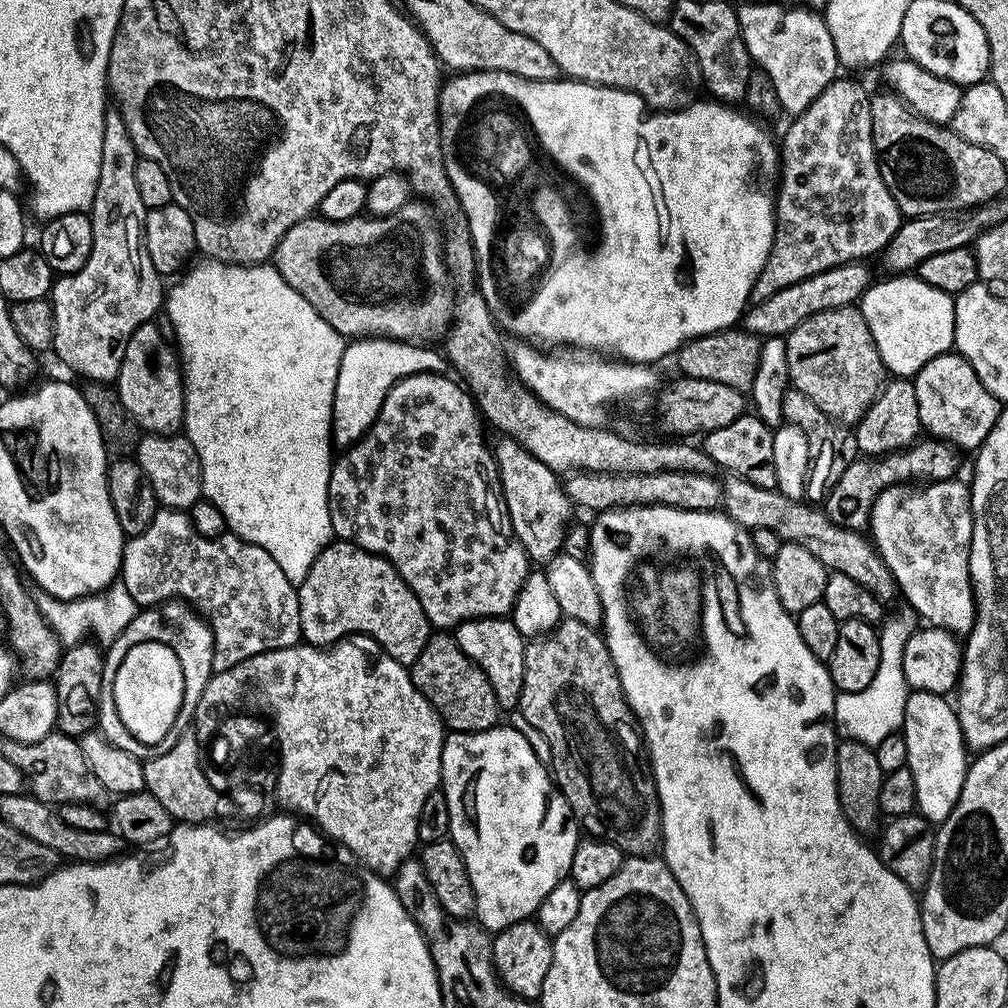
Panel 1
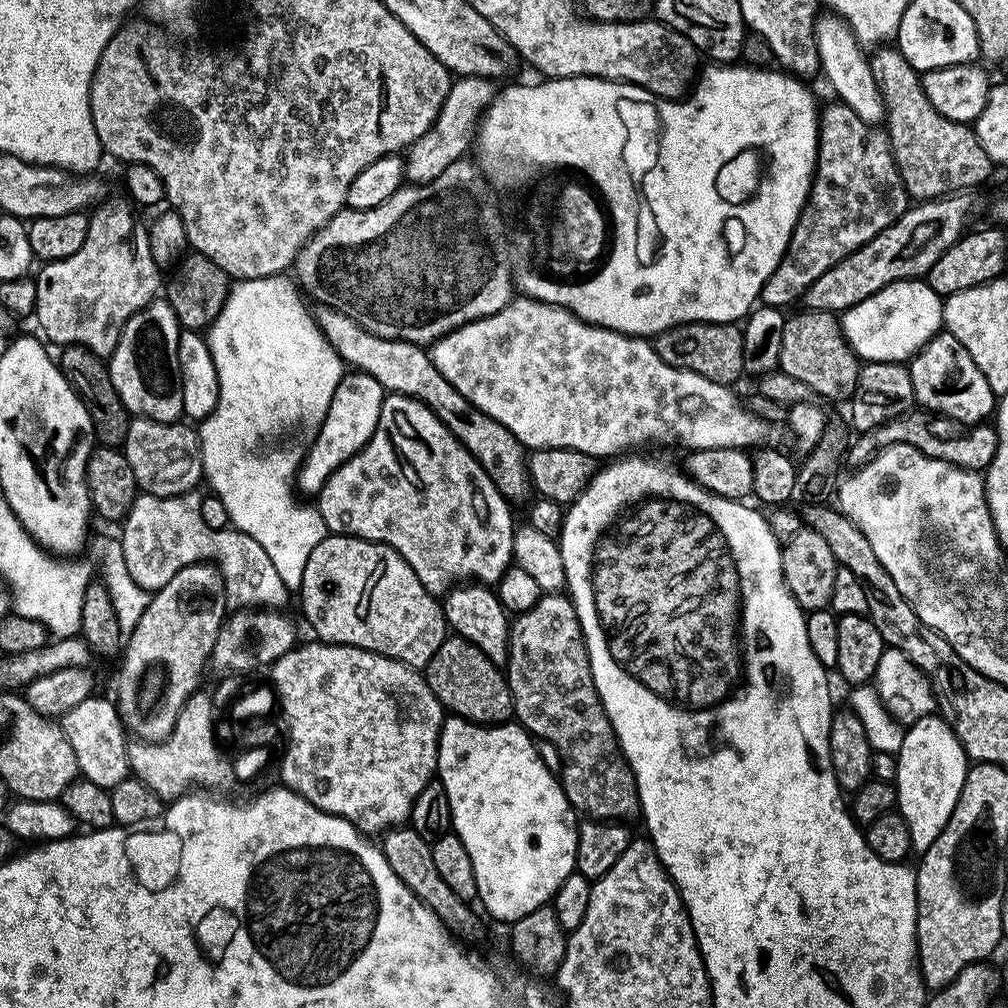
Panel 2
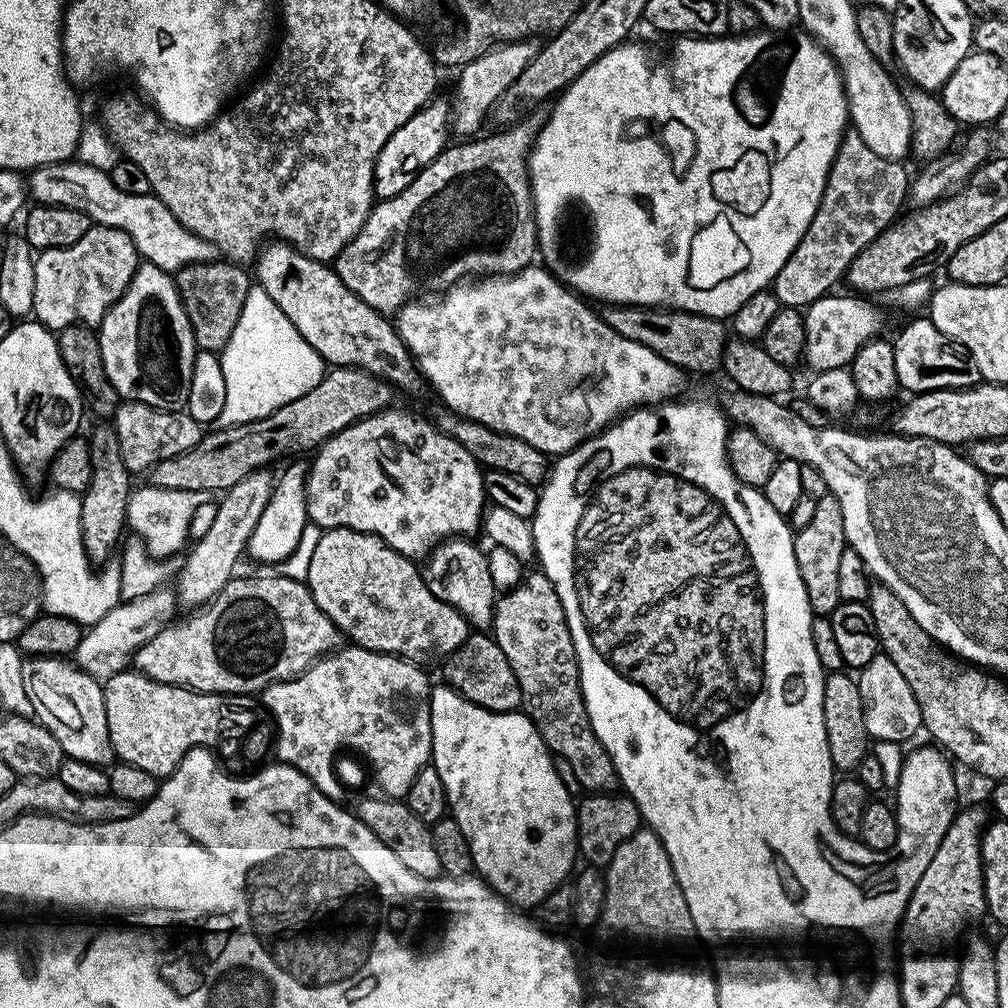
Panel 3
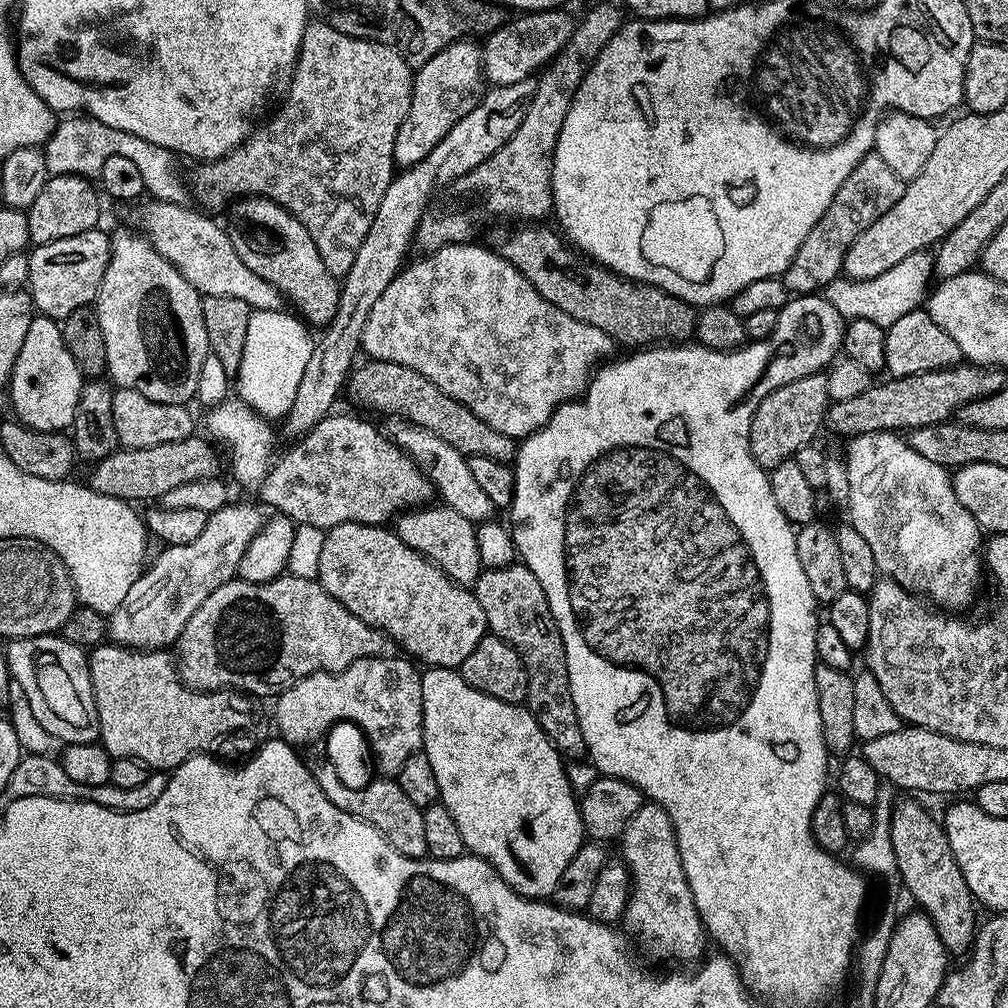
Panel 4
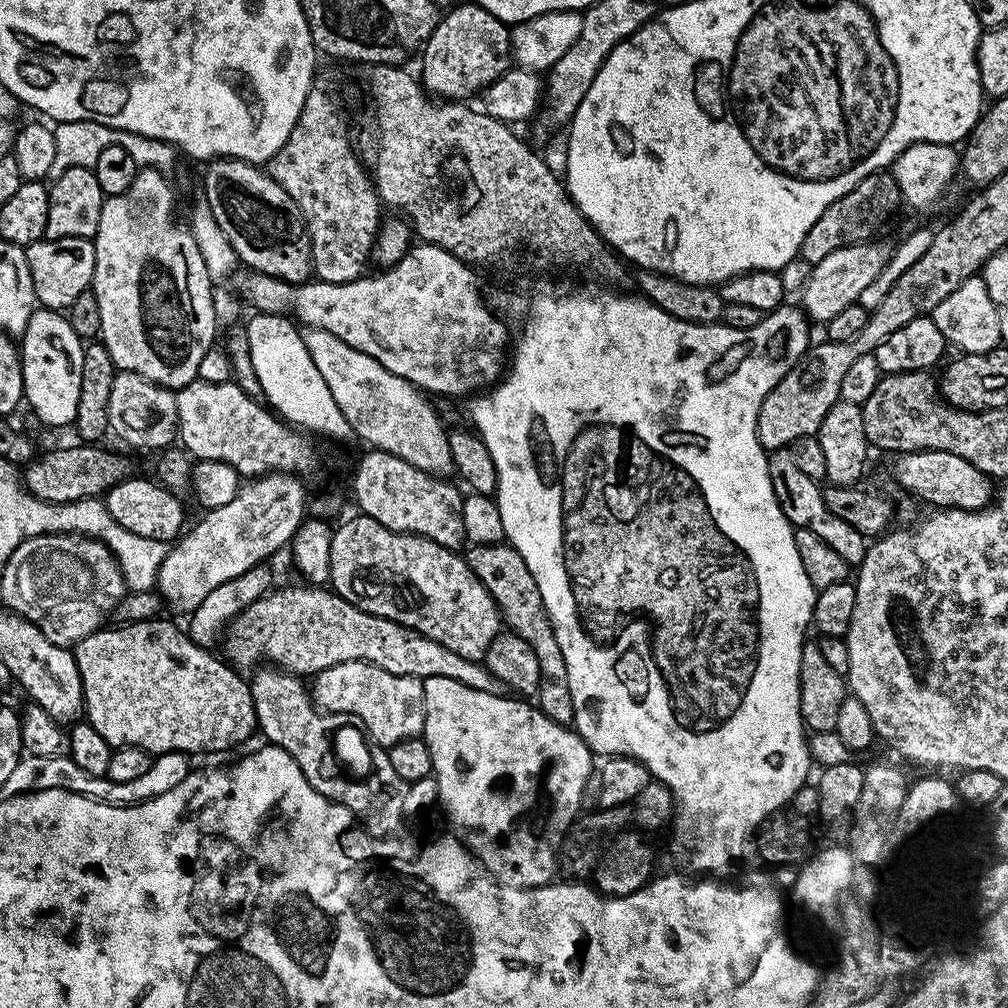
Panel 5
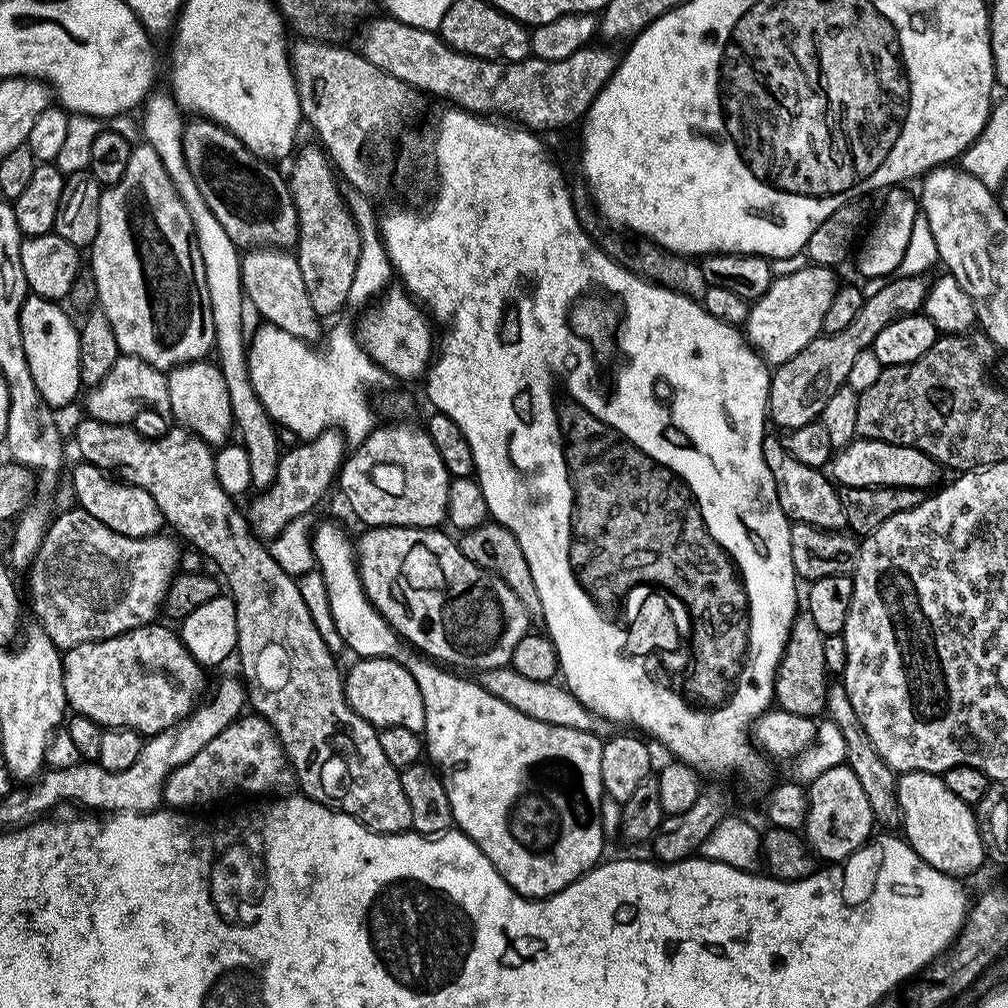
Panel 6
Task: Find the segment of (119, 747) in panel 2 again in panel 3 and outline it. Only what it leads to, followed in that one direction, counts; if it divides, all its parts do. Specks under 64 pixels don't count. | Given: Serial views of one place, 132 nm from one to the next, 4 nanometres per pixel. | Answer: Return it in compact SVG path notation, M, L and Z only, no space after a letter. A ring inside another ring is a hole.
M29 656L22 666L23 685L33 707L35 719L58 738L65 757L101 766L116 760L106 726L106 706L101 681L86 674L68 658Z

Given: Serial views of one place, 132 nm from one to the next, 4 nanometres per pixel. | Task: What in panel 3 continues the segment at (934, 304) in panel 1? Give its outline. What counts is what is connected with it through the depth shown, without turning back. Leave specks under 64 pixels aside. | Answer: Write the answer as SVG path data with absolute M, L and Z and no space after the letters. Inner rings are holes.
M829 294L823 296L822 298L818 298L814 303L808 305L806 311L802 316L802 327L804 330L804 350L802 353L803 363L808 363L812 370L819 370L821 372L825 372L826 370L834 370L835 368L848 368L851 365L852 359L854 358L854 354L858 354L858 350L862 350L862 346L867 342L867 340L877 339L881 335L880 332L880 312L875 308L872 304L867 304L867 299L861 298L856 294L848 294L852 296L836 296L837 294Z

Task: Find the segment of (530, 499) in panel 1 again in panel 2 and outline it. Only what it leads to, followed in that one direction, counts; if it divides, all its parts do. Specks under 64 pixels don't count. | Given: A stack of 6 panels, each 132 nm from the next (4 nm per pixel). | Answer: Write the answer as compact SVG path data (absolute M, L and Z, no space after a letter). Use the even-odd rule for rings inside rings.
M317 307L314 317L320 332L330 342L330 346L334 346L345 365L370 374L370 378L383 386L385 393L421 400L452 431L454 438L458 438L458 442L470 450L505 500L515 502L530 492L524 445L514 438L514 434L510 434L510 430L506 430L506 426L502 426L502 422L494 422L490 414L482 414L482 410L462 398L462 394L458 394L458 390L454 390L454 386L442 378L431 355L421 345L372 334L354 318L342 314L336 308Z

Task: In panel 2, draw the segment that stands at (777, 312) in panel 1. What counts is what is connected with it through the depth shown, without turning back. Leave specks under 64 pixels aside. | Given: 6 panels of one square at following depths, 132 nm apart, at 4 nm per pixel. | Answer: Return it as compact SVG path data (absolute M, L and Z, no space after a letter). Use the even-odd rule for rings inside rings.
M961 190L937 196L935 200L913 203L890 227L870 238L870 242L854 250L854 254L843 256L815 282L810 282L802 297L803 307L814 312L843 314L858 302L870 298L870 294L894 282L927 277L930 266L934 266L934 262L938 262L938 258L942 258L942 254L965 235L968 219L976 208L972 195L971 191Z

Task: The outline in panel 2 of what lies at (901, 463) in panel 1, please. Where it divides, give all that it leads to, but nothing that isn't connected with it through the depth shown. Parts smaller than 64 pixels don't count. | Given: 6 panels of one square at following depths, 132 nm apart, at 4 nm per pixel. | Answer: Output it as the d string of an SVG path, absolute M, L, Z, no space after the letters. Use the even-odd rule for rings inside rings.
M909 410L882 426L871 428L869 432L861 432L855 437L856 445L849 447L846 456L855 462L863 462L876 455L881 448L890 444L909 444L930 458L938 458L942 462L950 462L959 468L969 468L972 472L983 473L994 458L994 450L998 450L996 429L991 423L963 424L949 416L941 416L939 412L927 410Z

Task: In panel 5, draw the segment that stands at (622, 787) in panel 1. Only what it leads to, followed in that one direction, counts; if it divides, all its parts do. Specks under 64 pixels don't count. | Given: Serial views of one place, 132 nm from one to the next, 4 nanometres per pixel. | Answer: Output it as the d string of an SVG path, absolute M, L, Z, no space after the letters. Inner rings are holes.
M507 542L471 545L463 557L494 598L507 631L518 634L518 638L530 642L530 647L534 649L538 658L538 690L534 700L540 711L554 722L571 725L574 721L574 698L570 698L570 674L566 674L566 658L562 658L562 646L558 646L552 619L548 617L542 602L538 582L534 582L534 574L530 574L530 566L526 566L522 554L518 554L518 550Z

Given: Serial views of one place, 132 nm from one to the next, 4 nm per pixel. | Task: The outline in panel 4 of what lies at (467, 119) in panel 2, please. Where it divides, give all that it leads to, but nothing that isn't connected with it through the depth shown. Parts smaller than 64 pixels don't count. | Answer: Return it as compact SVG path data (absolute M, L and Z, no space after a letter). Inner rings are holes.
M563 7L545 8L542 12L525 12L517 15L517 20L509 19L496 32L489 32L482 44L484 79L489 85L513 84L535 77L566 46L574 27L574 16L564 12Z

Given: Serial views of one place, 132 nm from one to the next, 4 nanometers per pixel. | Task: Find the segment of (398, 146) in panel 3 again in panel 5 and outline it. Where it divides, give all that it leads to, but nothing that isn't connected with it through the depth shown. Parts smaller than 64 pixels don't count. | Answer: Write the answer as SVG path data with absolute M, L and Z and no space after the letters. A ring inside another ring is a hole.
M474 2L445 11L440 17L440 25L422 46L423 52L424 61L418 71L422 87L433 97L441 96L436 98L444 102L464 102L475 92L483 93L514 64L509 25Z

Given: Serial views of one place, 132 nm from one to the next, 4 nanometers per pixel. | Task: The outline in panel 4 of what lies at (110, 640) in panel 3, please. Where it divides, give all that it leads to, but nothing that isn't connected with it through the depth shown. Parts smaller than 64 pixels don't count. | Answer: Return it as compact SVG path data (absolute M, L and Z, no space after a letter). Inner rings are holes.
M229 502L209 515L202 534L198 534L194 542L186 542L186 546L165 547L164 553L153 564L151 561L145 567L134 586L130 586L130 594L126 594L126 598L122 598L120 605L107 617L107 635L111 643L137 650L164 650L175 645L186 622L190 622L190 614L194 614L194 610L198 610L198 606L202 606L202 602L206 602L206 598L210 598L210 594L214 594L218 586L222 586L239 573L242 554L246 554L246 546L250 546L265 519L265 513L260 513L252 504Z

